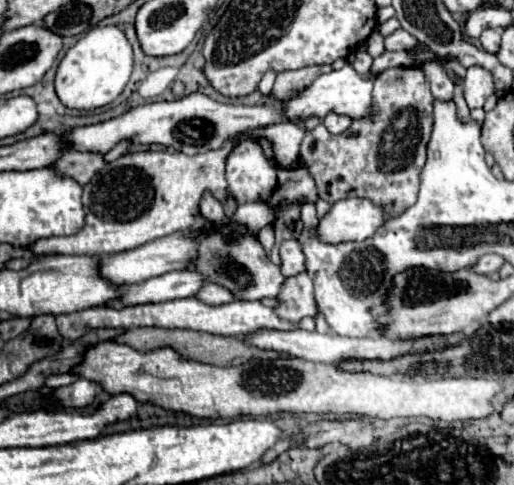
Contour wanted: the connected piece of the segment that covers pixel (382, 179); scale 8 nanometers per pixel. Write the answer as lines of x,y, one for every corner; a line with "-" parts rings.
387,68
383,70
381,74
377,74
377,80
375,80
375,88
373,88
373,98
377,98
377,106
381,106
381,114
377,114
377,118
373,118
373,122
365,122
365,118
361,122
353,122
345,132
341,134
331,134
323,124
315,126
313,130
307,130
305,132
305,138
303,138
303,144
301,144
301,160
309,166
315,182
317,182
317,190
319,190
319,198
323,198
325,202
329,204
335,204
339,200
345,200
345,198
369,198
377,204
383,204
389,208
389,216
397,216
401,214
401,210
413,206
413,202
417,200
417,192
419,192
419,174
421,174
421,168
425,164
425,148
427,148
427,142
429,142
429,134
431,134
431,126
433,126
433,96
431,96
431,90
429,90
429,82
425,82
425,76
421,74
419,68

